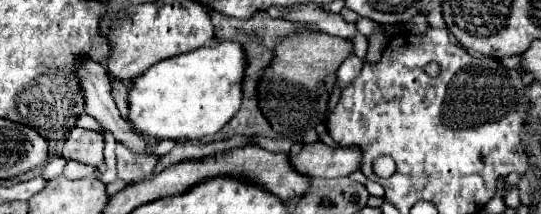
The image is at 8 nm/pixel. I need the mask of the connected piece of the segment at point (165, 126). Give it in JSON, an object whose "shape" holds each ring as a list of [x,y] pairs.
{"shape":[[[219,42],[217,46],[197,48],[187,54],[179,54],[157,62],[141,76],[135,78],[129,92],[129,118],[131,122],[149,136],[171,138],[171,140],[201,140],[217,134],[241,108],[243,104],[243,78],[247,70],[247,52],[239,42]]]}

